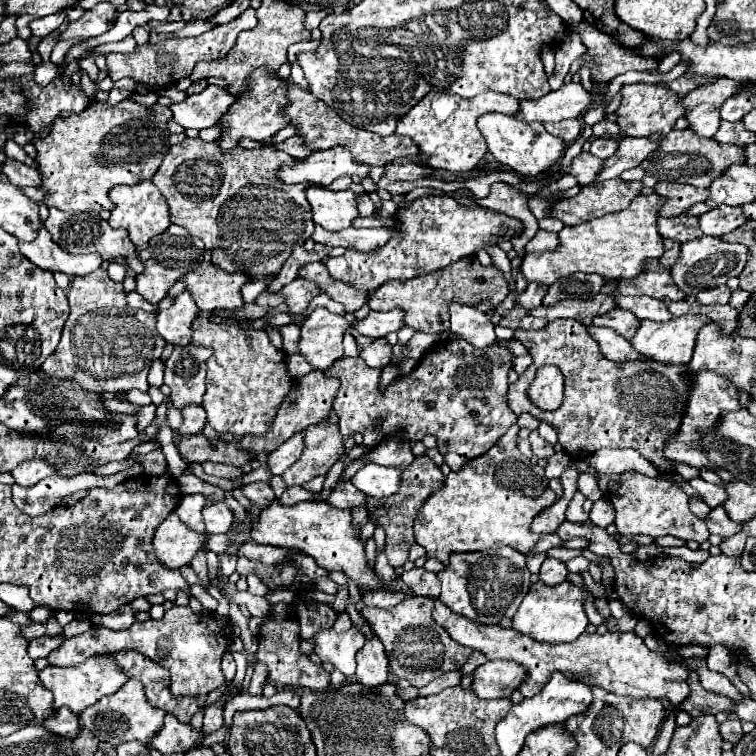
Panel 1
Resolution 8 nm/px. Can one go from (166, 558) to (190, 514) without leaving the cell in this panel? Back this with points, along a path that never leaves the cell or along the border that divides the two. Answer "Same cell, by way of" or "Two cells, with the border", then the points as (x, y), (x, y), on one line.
Two cells, with the border (175, 512), (180, 521), (183, 521), (184, 525), (188, 526), (188, 529), (201, 534), (206, 532)

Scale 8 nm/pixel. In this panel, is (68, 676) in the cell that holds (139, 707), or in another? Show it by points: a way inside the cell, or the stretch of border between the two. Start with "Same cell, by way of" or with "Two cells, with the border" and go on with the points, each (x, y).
Two cells, with the border (77, 714), (95, 705), (104, 695), (116, 693), (126, 681), (129, 681), (129, 678)

